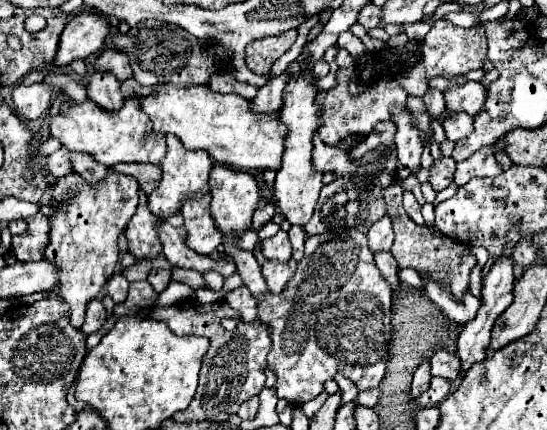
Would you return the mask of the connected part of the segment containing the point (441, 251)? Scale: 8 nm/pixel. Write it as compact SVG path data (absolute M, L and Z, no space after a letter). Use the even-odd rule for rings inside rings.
M391 184L389 188L383 188L383 198L387 202L387 214L393 218L393 230L395 230L395 242L391 248L393 258L397 260L399 268L415 268L419 274L433 274L437 280L445 280L445 284L451 286L451 294L459 298L469 286L469 272L475 266L475 256L469 252L469 244L453 242L451 238L439 238L435 236L427 226L417 226L403 210L401 206L401 184Z

